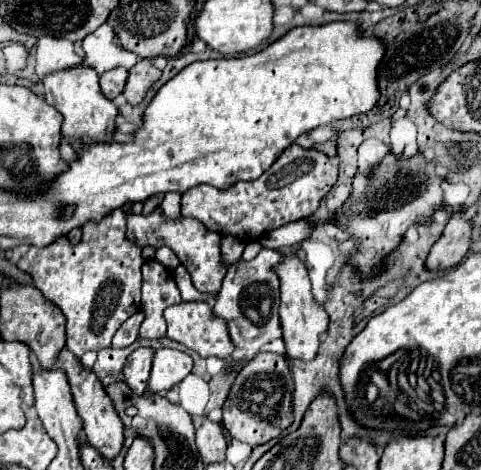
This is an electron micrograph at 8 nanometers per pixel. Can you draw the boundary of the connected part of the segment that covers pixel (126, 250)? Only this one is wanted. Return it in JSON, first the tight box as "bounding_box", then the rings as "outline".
{"bounding_box":[18,208,144,358],"outline":[[[118,208],[102,220],[88,220],[82,226],[82,240],[72,244],[58,236],[48,246],[30,246],[18,260],[18,268],[34,278],[34,286],[56,304],[66,316],[66,346],[80,358],[84,352],[98,352],[110,346],[120,324],[140,310],[140,266],[144,258],[136,242],[126,238],[126,216]]]}

